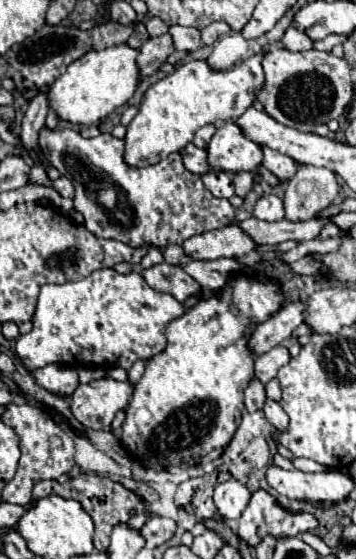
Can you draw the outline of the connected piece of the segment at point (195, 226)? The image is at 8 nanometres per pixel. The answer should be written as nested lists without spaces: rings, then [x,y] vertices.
[[[43,126],[43,130],[39,132],[39,148],[45,152],[45,160],[73,182],[75,210],[79,210],[85,216],[85,228],[99,238],[119,240],[133,248],[147,242],[163,250],[167,244],[183,244],[191,236],[223,228],[235,220],[235,208],[231,208],[229,200],[215,198],[203,186],[201,178],[191,174],[183,166],[183,156],[179,152],[169,154],[165,160],[153,166],[133,168],[123,162],[123,140],[115,138],[109,132],[103,132],[95,138],[83,138],[79,132],[71,128],[49,130],[47,126]]]

